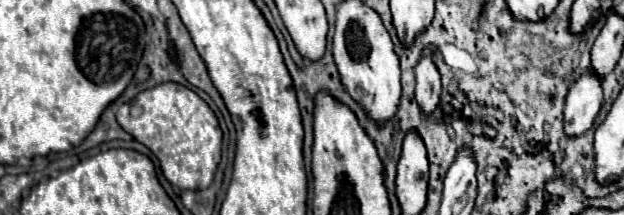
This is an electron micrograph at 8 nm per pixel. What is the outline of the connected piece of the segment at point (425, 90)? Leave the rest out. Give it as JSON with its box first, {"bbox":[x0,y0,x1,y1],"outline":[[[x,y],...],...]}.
{"bbox":[416,50,440,116],"outline":[[[424,50],[416,72],[416,102],[424,116],[430,116],[440,104],[440,74],[432,62],[432,52]]]}

